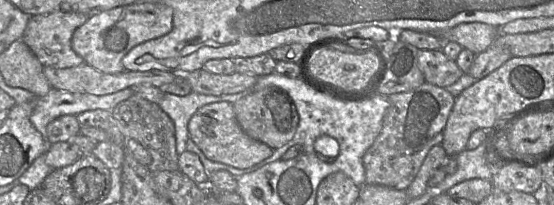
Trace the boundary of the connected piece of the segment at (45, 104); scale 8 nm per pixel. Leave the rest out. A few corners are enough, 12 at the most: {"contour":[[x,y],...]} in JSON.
{"contour":[[52,88],[35,99],[30,121],[46,139],[63,115],[112,111],[131,88],[102,96]]}

